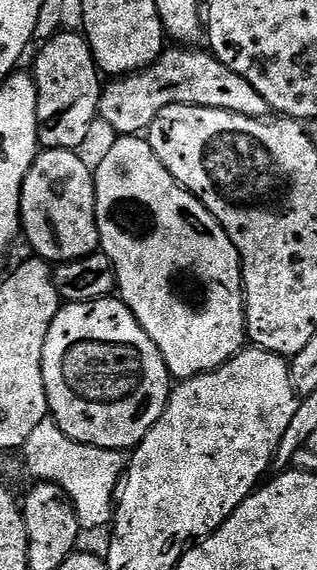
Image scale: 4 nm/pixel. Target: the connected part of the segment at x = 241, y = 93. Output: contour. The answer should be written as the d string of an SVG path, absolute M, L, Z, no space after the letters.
M172 45L162 52L146 69L133 75L113 78L112 83L100 93L99 118L104 119L116 130L117 136L140 135L147 132L149 125L170 105L194 105L233 111L255 119L269 118L270 108L266 97L250 85L250 81L238 77L234 69L226 69L211 50L191 51L188 45Z

